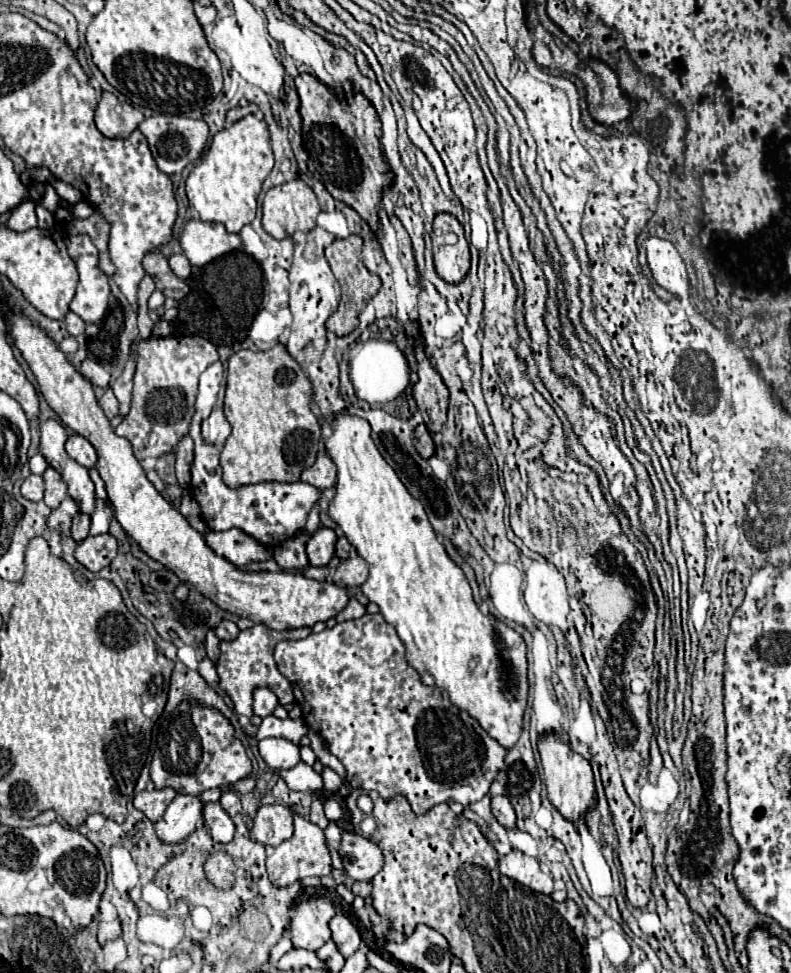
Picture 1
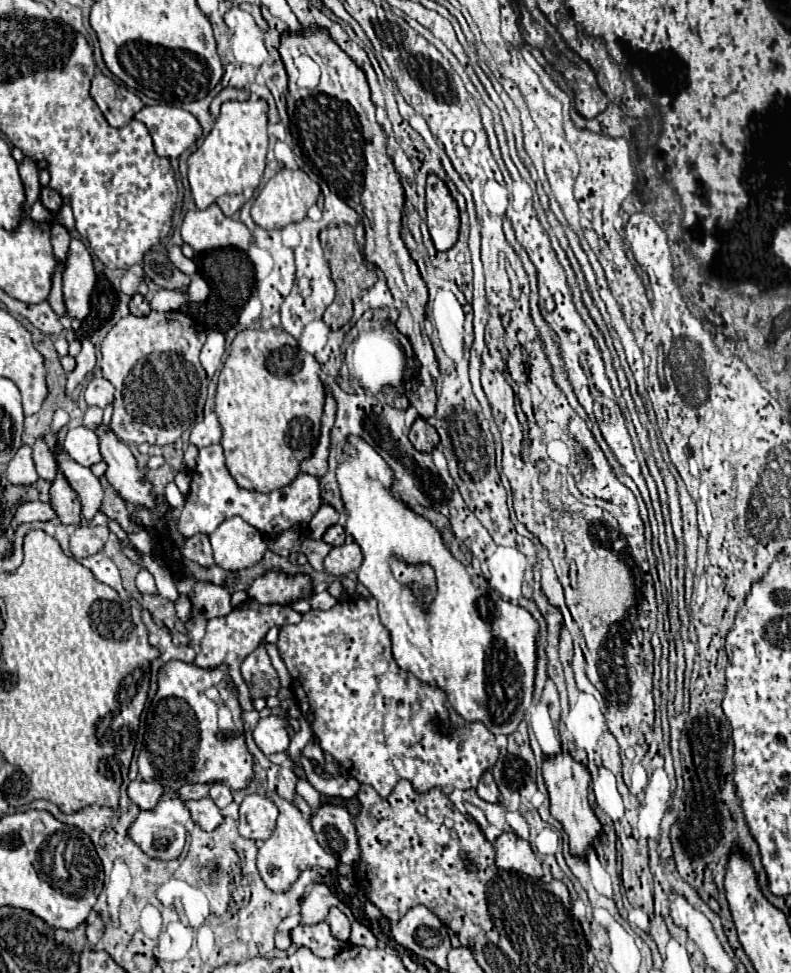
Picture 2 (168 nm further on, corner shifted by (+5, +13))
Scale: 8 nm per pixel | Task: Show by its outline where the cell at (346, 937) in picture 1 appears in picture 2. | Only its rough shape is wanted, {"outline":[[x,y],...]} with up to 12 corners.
{"outline":[[330,909],[328,923],[340,941],[350,937],[350,921],[340,909]]}

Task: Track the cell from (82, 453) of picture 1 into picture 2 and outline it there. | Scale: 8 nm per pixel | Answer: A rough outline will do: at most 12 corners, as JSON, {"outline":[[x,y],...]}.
{"outline":[[86,427],[70,429],[62,447],[76,463],[102,461],[98,435]]}

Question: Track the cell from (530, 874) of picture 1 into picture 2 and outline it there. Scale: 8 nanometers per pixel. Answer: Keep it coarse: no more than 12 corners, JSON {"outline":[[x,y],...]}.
{"outline":[[506,831],[494,841],[496,865],[534,879],[542,863],[530,843]]}

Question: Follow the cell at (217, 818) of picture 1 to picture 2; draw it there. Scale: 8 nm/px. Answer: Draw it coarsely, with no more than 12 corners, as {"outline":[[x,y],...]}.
{"outline":[[210,797],[186,801],[192,821],[214,831],[224,821]]}

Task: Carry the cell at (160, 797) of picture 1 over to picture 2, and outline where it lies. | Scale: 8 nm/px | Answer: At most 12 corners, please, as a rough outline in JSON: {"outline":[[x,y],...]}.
{"outline":[[132,781],[128,797],[140,809],[154,809],[162,795],[156,781]]}

